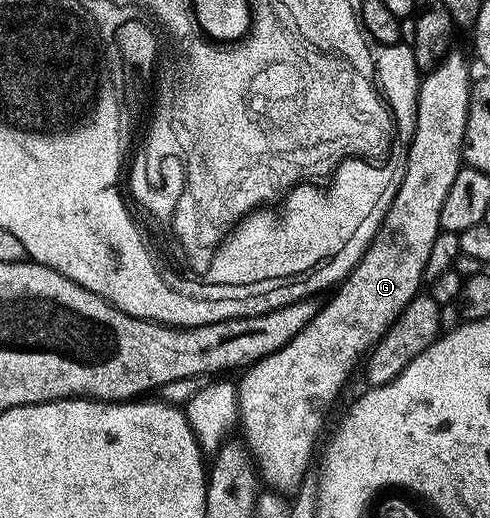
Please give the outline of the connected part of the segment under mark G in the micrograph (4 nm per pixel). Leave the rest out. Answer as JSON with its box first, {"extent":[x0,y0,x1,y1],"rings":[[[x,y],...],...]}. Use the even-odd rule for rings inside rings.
{"extent":[238,50,473,493],"rings":[[[448,50],[442,59],[430,68],[420,78],[419,81],[419,100],[417,101],[417,113],[415,114],[415,132],[411,136],[410,143],[406,144],[405,151],[407,151],[407,164],[402,164],[401,174],[397,179],[397,186],[394,188],[393,194],[390,196],[387,203],[387,212],[383,215],[381,225],[377,229],[377,233],[373,237],[371,244],[365,249],[365,253],[361,257],[361,261],[353,268],[347,275],[347,278],[334,288],[331,300],[327,304],[320,306],[316,315],[307,325],[292,340],[288,341],[279,351],[273,352],[269,356],[265,356],[258,362],[250,364],[242,372],[243,380],[238,380],[238,418],[243,423],[242,434],[245,436],[245,442],[253,452],[253,457],[257,462],[257,469],[261,474],[261,479],[264,484],[272,491],[280,493],[294,493],[299,490],[299,486],[303,480],[308,478],[309,471],[307,466],[311,463],[311,454],[315,451],[315,438],[319,435],[319,430],[323,427],[323,414],[327,411],[327,406],[334,401],[342,387],[343,382],[351,373],[355,362],[358,361],[359,355],[364,356],[368,349],[379,342],[379,338],[391,326],[393,321],[405,309],[405,305],[409,305],[409,301],[414,299],[416,295],[420,294],[421,285],[424,286],[425,280],[423,274],[425,273],[425,261],[429,261],[429,253],[433,250],[433,241],[437,241],[440,233],[439,222],[441,221],[441,205],[445,205],[445,193],[449,193],[449,185],[453,185],[453,181],[457,178],[457,173],[464,166],[463,162],[463,138],[465,137],[465,125],[467,124],[467,110],[469,109],[469,97],[471,96],[471,84],[473,82],[473,74],[471,75],[471,67],[467,64],[467,59],[459,51]]]}

